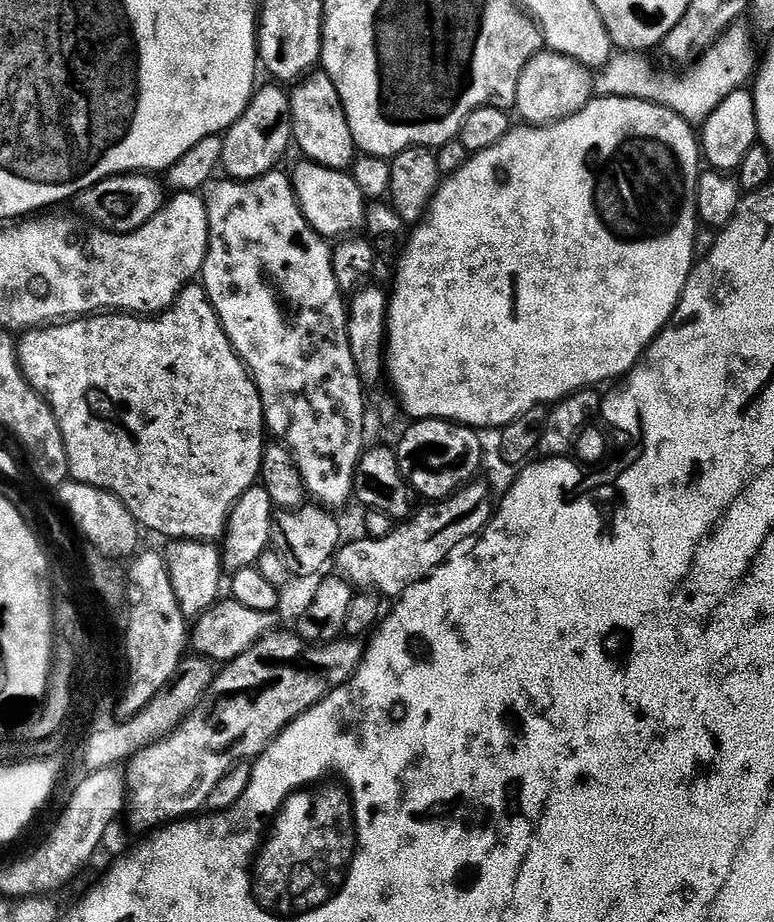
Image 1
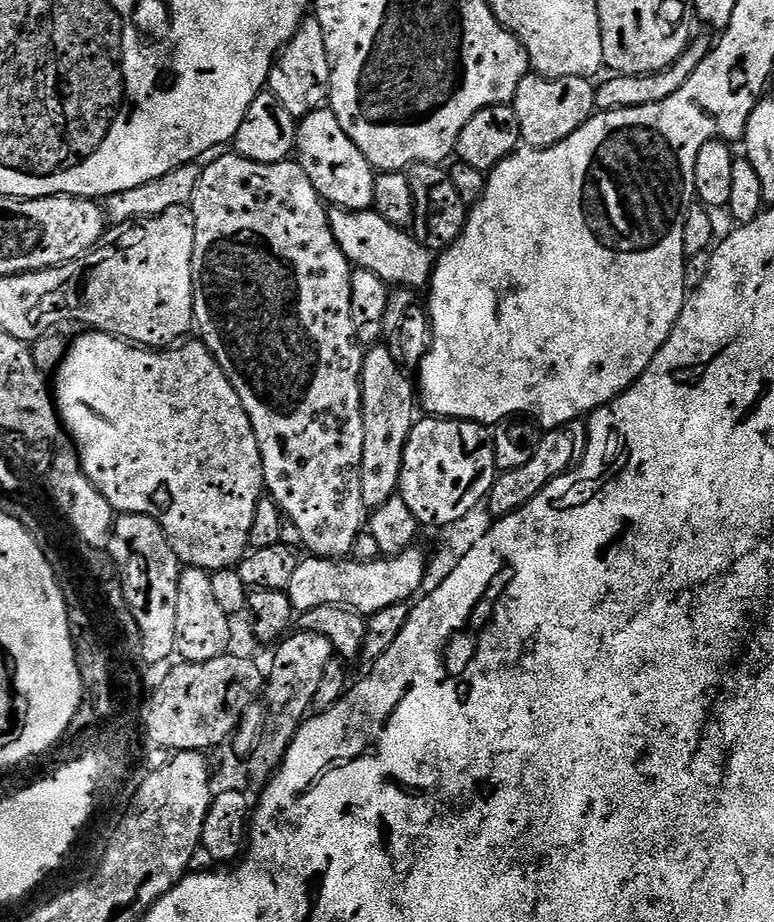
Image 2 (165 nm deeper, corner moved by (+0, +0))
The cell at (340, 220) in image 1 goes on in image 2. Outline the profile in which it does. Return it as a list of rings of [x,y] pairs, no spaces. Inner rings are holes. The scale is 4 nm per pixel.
[[[332,206],[328,208],[328,219],[332,222],[332,233],[342,254],[357,269],[373,272],[388,286],[420,290],[431,281],[433,253],[411,231],[386,222],[386,218],[379,216],[375,210],[350,212],[346,208]]]

